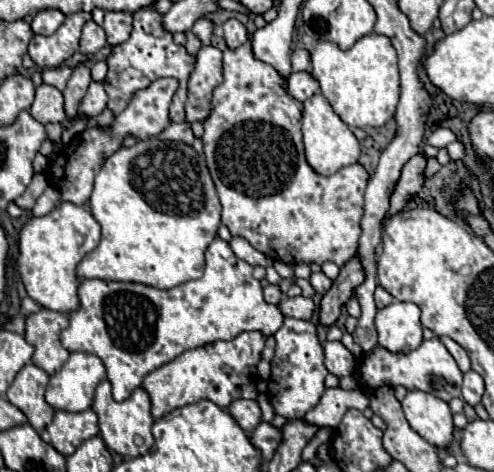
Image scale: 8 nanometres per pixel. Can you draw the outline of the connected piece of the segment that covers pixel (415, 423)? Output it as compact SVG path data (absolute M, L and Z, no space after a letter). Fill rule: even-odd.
M412 389L406 393L402 409L410 427L418 435L422 435L428 443L432 443L438 449L448 449L454 425L446 401L432 397L432 393Z

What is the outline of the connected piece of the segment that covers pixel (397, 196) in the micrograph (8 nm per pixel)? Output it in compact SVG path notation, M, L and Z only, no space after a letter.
M418 153L416 157L412 157L412 161L408 161L402 169L402 177L392 193L390 199L390 213L398 213L404 209L404 205L408 203L410 197L414 197L422 185L424 185L424 169L426 169L426 155Z

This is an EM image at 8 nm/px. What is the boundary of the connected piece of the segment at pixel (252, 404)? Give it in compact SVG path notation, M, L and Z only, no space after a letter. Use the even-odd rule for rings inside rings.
M236 399L230 403L230 407L226 409L236 423L246 431L252 433L256 429L256 425L260 423L260 407L256 401L246 401L246 399Z

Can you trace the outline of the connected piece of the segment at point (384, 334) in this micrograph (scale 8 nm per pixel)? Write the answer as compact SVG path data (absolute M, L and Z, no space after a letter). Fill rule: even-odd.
M394 301L376 313L378 343L392 353L412 351L422 343L420 307L416 303Z

